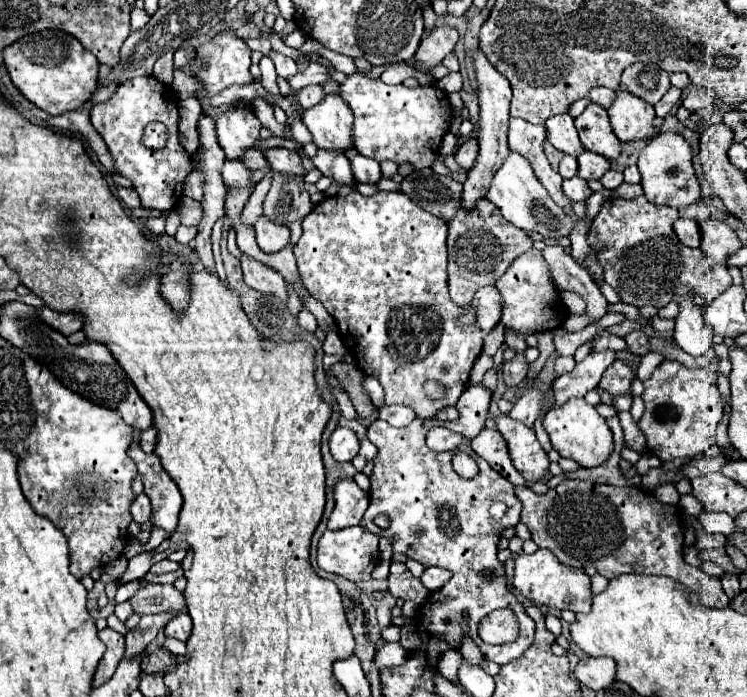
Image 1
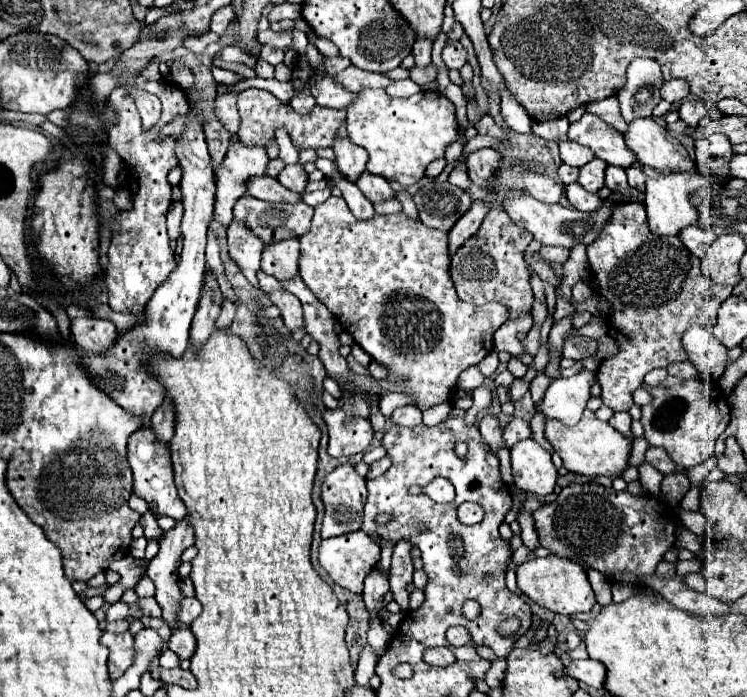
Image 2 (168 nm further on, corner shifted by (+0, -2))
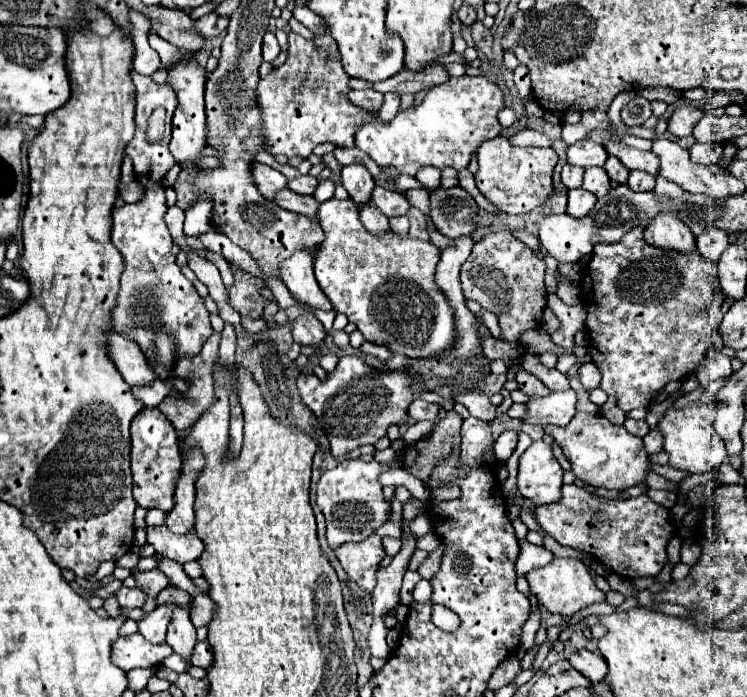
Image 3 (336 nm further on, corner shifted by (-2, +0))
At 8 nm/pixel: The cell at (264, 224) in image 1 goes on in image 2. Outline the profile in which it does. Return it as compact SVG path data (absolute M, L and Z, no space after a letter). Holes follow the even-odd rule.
M279 241L263 249L261 271L277 277L279 281L289 281L299 275L299 241Z

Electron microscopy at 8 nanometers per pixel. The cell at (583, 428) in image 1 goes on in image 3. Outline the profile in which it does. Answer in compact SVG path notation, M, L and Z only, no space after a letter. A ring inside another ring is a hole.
M579 411L567 427L547 425L545 433L549 433L561 447L575 477L593 487L627 489L645 481L645 473L649 471L649 457L643 449L643 439L627 433L623 425L613 425L601 413Z

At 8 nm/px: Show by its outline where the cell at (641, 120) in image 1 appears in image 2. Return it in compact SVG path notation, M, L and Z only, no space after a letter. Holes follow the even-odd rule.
M651 117L629 123L625 143L635 151L643 167L651 167L659 173L699 173L685 147L675 137L671 137L665 127L659 127Z

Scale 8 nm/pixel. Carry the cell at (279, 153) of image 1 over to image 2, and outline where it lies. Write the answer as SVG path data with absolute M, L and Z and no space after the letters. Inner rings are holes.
M301 163L297 165L287 165L281 173L279 173L279 183L295 193L305 193L305 187L307 187L307 173L303 169Z

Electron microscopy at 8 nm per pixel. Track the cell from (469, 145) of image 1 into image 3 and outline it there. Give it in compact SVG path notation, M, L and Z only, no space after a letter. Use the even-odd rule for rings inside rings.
M505 137L485 141L479 151L479 169L475 173L477 189L505 213L529 213L543 205L551 195L551 175L557 163L557 153L551 147L513 147Z

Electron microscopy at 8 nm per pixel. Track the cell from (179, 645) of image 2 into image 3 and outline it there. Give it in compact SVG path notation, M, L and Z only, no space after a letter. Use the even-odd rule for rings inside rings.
M199 641L195 645L195 651L191 653L191 665L197 665L197 667L203 667L203 669L209 669L211 667L211 645L207 641Z

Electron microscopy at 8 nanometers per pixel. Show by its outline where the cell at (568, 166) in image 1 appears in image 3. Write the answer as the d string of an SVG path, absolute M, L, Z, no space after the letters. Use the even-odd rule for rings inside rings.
M565 163L565 165L563 165L563 171L561 171L561 181L563 181L563 185L565 185L567 189L581 187L581 183L583 183L583 169Z

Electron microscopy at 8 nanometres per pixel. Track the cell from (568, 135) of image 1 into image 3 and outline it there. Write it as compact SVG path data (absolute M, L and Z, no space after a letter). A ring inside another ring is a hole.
M583 139L583 141L577 141L573 145L569 145L567 149L567 163L569 165L577 165L577 167L603 167L603 163L607 161L607 153L605 149L591 141L591 139Z

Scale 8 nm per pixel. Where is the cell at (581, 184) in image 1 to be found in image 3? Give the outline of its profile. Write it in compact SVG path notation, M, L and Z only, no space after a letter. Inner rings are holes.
M569 189L567 213L573 217L585 217L597 203L597 197L585 189Z

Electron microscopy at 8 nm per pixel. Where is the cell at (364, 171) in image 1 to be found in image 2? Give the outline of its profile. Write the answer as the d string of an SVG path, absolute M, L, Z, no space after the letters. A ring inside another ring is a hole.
M363 173L357 181L357 187L365 193L365 197L369 197L369 201L375 205L375 203L381 203L381 201L387 201L387 199L395 199L395 191L391 189L389 181L385 181L383 177L377 177L377 175L371 175L371 173Z

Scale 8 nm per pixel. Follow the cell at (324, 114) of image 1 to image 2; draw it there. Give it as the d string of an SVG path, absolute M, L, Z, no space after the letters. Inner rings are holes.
M337 137L333 151L335 151L335 163L339 171L347 177L347 181L357 181L369 161L369 155L365 153L365 149L353 145L347 137L345 139Z

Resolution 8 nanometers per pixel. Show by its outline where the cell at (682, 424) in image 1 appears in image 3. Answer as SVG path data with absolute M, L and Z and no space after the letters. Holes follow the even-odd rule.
M715 403L709 405L685 405L681 409L667 409L663 419L657 423L663 439L665 451L669 455L669 465L689 473L709 473L727 459L725 443L713 427L715 423Z

